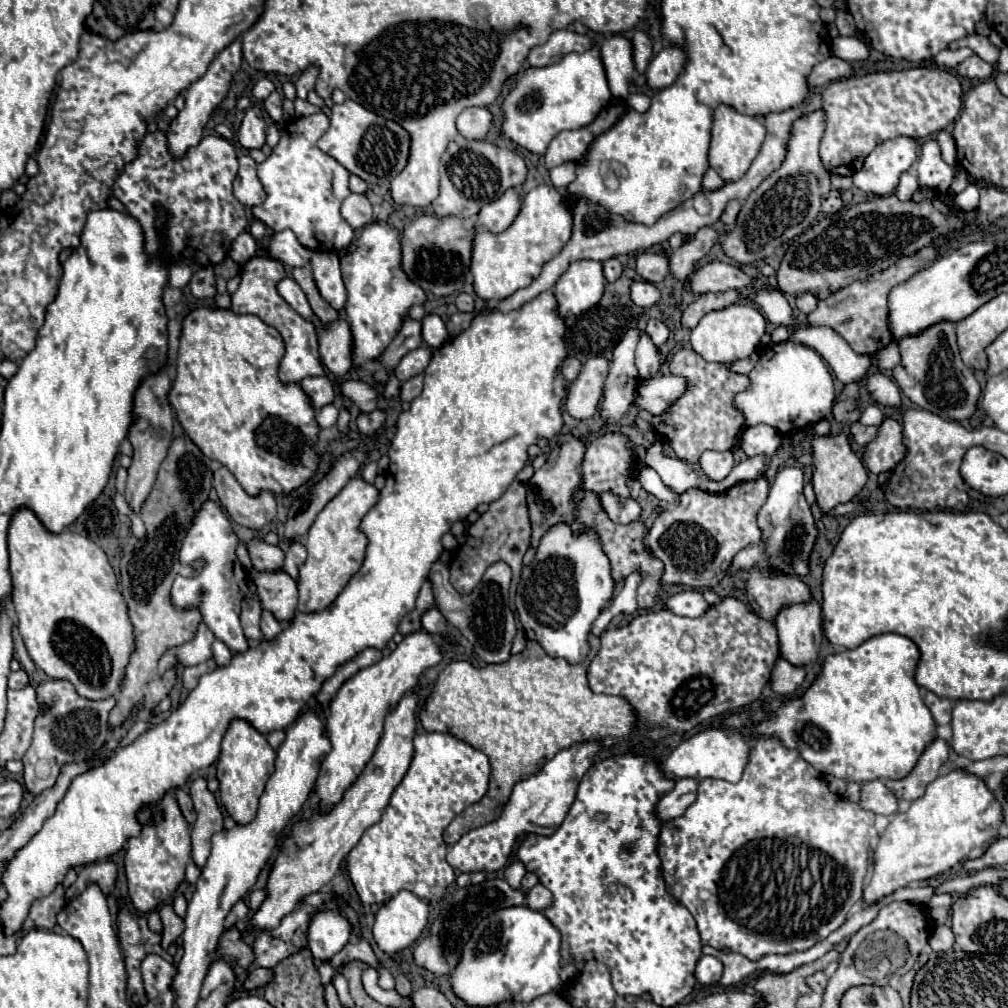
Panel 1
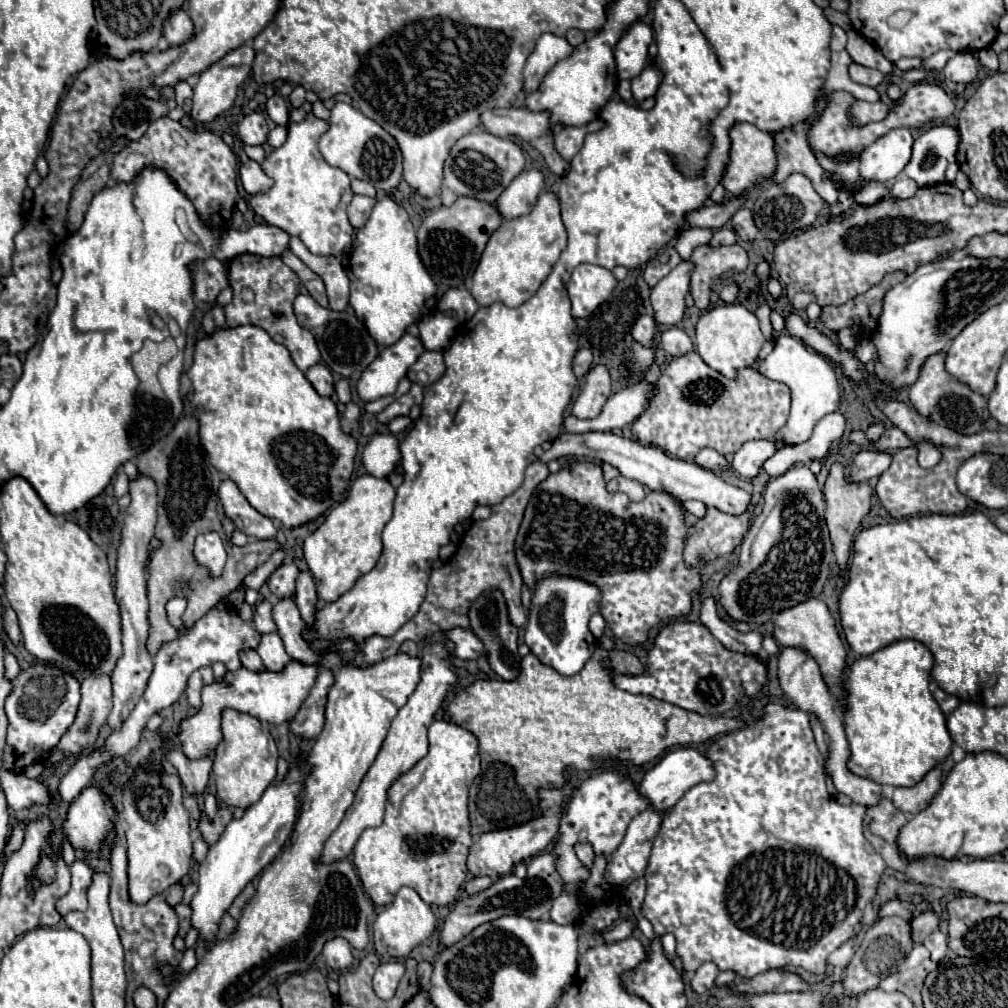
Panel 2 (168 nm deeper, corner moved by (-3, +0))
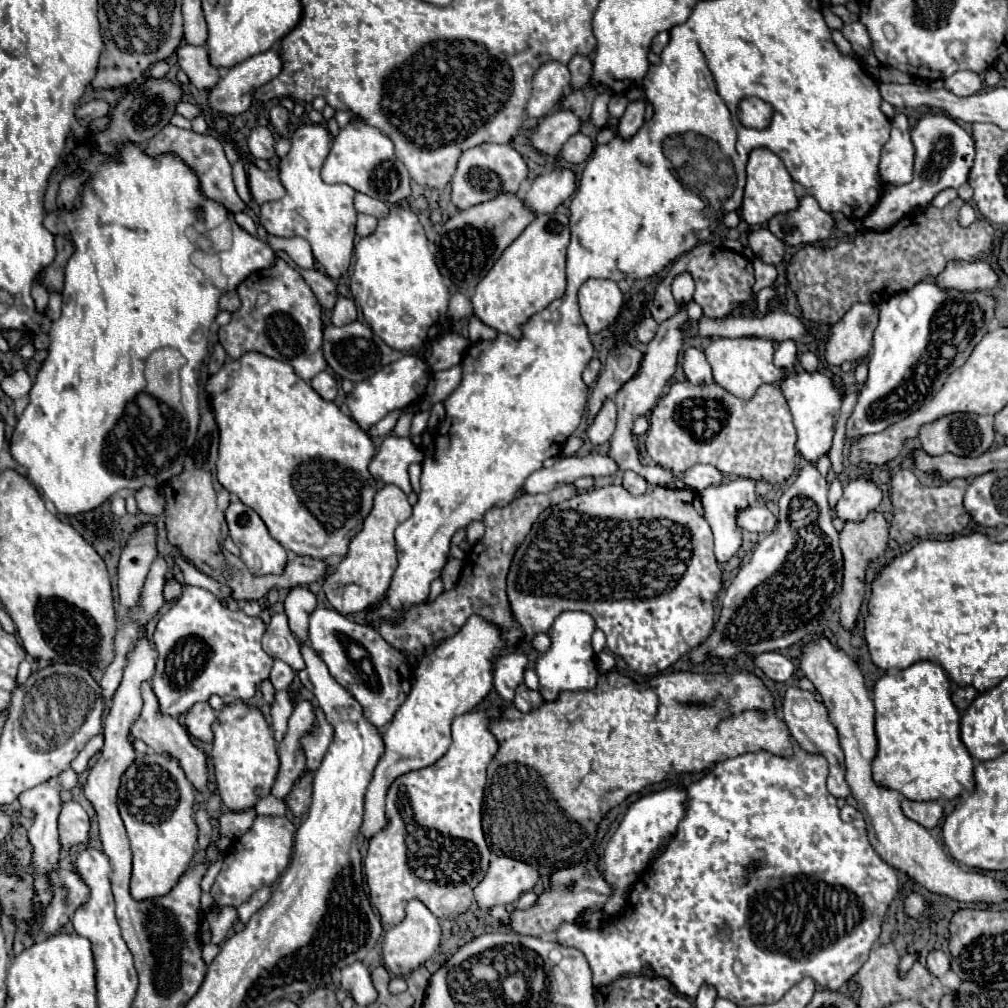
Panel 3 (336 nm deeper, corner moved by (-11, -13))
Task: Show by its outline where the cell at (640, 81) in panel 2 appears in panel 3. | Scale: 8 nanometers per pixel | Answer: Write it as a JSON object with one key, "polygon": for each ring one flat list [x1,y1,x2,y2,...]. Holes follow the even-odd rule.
{"polygon":[[638,99,638,101,632,101,628,107,626,107,626,113,622,115,620,119,620,127,618,127,618,135,628,139,632,137,644,123,644,113,646,113,646,101,644,99]]}

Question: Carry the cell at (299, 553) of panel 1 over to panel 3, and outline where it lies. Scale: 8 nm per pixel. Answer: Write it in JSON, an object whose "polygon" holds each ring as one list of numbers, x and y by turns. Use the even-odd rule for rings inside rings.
{"polygon":[[316,607,310,613,310,647,322,657,328,665,332,677,346,687,358,703,364,707,366,717,376,727,386,725,394,711,406,701,406,689,410,689,412,669,408,659,392,649,374,627,354,623,340,615,338,611,328,611,326,607]]}

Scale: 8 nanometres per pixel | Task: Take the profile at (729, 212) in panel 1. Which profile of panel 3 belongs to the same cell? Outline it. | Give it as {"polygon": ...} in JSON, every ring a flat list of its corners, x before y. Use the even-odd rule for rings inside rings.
{"polygon":[[760,227,748,235,748,245,754,251,754,255,758,255,764,263,776,265,784,257,784,243,764,227]]}

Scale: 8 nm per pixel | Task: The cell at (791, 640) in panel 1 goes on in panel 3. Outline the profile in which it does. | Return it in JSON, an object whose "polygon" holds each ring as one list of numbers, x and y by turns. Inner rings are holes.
{"polygon":[[789,686,784,695,782,711,784,711,784,723,788,725,792,737,796,739,796,743,798,743,800,747,804,747,806,751,810,751,810,753,820,753,820,751,822,751,822,755,828,759,828,765,830,765,828,791,830,791,834,797,846,799,846,797,850,795,850,789,848,789,848,781,846,781,844,753,842,753,842,749,840,749,838,731,836,731,836,727,832,725,832,721,830,721,830,717,828,717,826,705,820,703,820,701,816,701,814,693,810,693,810,691,800,691,800,689,796,689,796,686]]}

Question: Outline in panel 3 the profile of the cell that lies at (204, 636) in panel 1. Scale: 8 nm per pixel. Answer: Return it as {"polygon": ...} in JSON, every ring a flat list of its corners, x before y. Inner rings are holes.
{"polygon":[[184,587,182,597,178,599,176,605,170,607,168,613,164,613,156,625,156,631,152,635,154,645,158,649,158,661,156,661,156,675,152,679,152,689,154,695,158,697,160,703,160,713,170,715,170,717,180,717,184,713,188,713,188,709,198,703,198,701,206,701,210,695,220,695,224,699,240,699,240,701,248,701,254,697,258,683,268,679,270,675,270,655,262,649,262,635,264,635,264,623,260,617,248,617,242,611,230,611,226,609,210,591,200,589,200,587],[186,637,194,637,198,641,202,641,204,645,204,657,198,659,198,663,182,663,182,665,168,665,168,655,174,651,176,643,186,639]]}

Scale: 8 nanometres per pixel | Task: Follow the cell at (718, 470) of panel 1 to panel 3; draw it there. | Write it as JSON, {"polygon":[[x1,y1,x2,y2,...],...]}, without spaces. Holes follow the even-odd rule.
{"polygon":[[694,465,682,475,682,481,696,491,704,491,710,485,720,485,724,481,724,475,714,465]]}

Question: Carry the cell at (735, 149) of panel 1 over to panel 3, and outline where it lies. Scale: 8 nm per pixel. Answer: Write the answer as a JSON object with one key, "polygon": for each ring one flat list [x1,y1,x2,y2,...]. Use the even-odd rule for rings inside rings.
{"polygon":[[758,147,758,149,750,151,750,159,748,159,748,165,746,165,746,175,748,177,746,177,740,217,748,225,762,225,770,217,774,217,776,213,786,213,786,211,796,209,798,197,796,197,794,181,792,181,790,173,786,171,782,159,778,155,774,155,770,149]]}

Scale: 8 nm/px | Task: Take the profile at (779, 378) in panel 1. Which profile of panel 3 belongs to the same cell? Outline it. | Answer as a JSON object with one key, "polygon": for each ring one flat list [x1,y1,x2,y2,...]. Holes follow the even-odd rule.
{"polygon":[[820,371,790,373,780,381,780,389,790,405,790,411,794,417,794,427,798,431,796,449,808,463,816,463,822,455,828,453,828,449,832,445,836,417,840,413,844,391,840,387,836,387,832,377,828,377]]}

